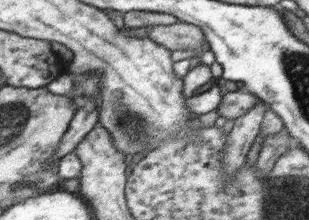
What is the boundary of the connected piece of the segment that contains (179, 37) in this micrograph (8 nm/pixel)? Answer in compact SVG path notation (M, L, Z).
M180 22L168 26L154 25L147 28L148 38L173 50L197 50L205 48L206 36L198 26Z

